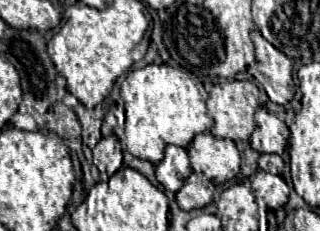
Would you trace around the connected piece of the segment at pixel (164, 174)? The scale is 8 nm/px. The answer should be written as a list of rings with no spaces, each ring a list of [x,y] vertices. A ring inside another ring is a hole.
[[[166,146],[166,154],[162,162],[156,166],[158,182],[170,192],[178,192],[186,182],[186,178],[190,176],[190,172],[192,170],[186,150],[180,146]]]

